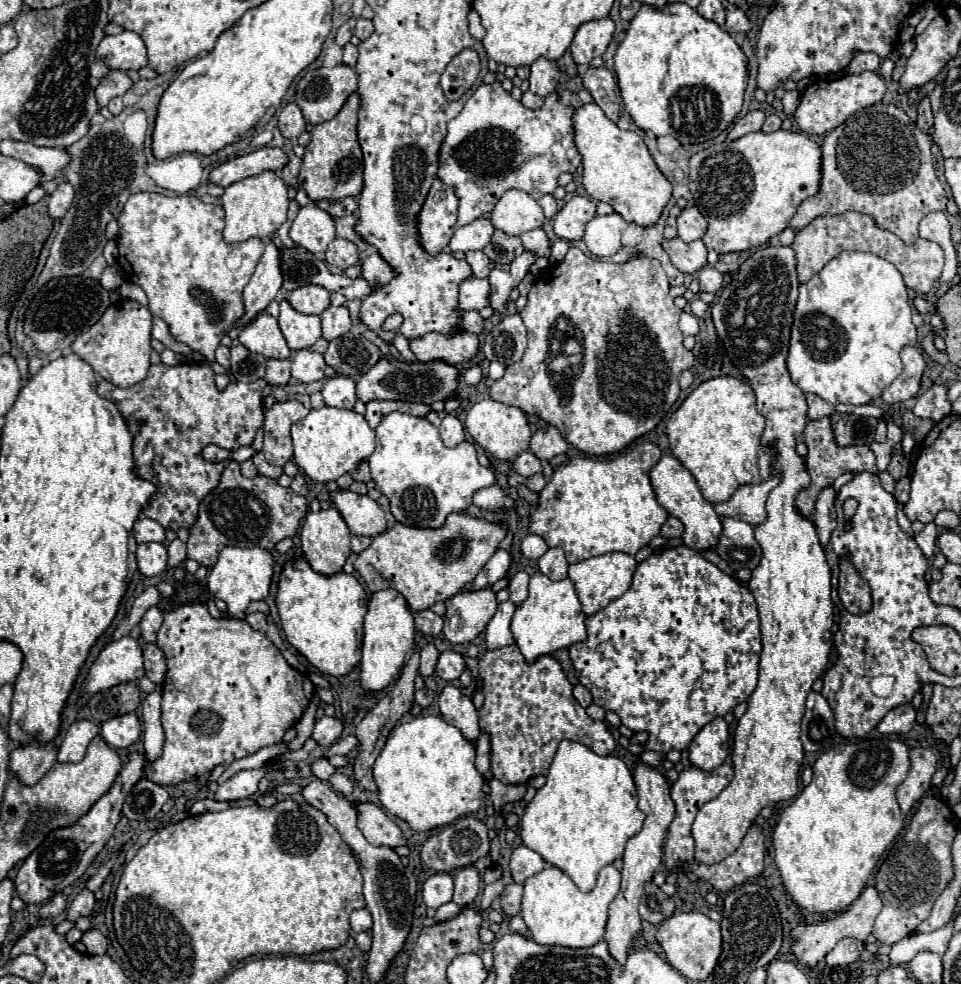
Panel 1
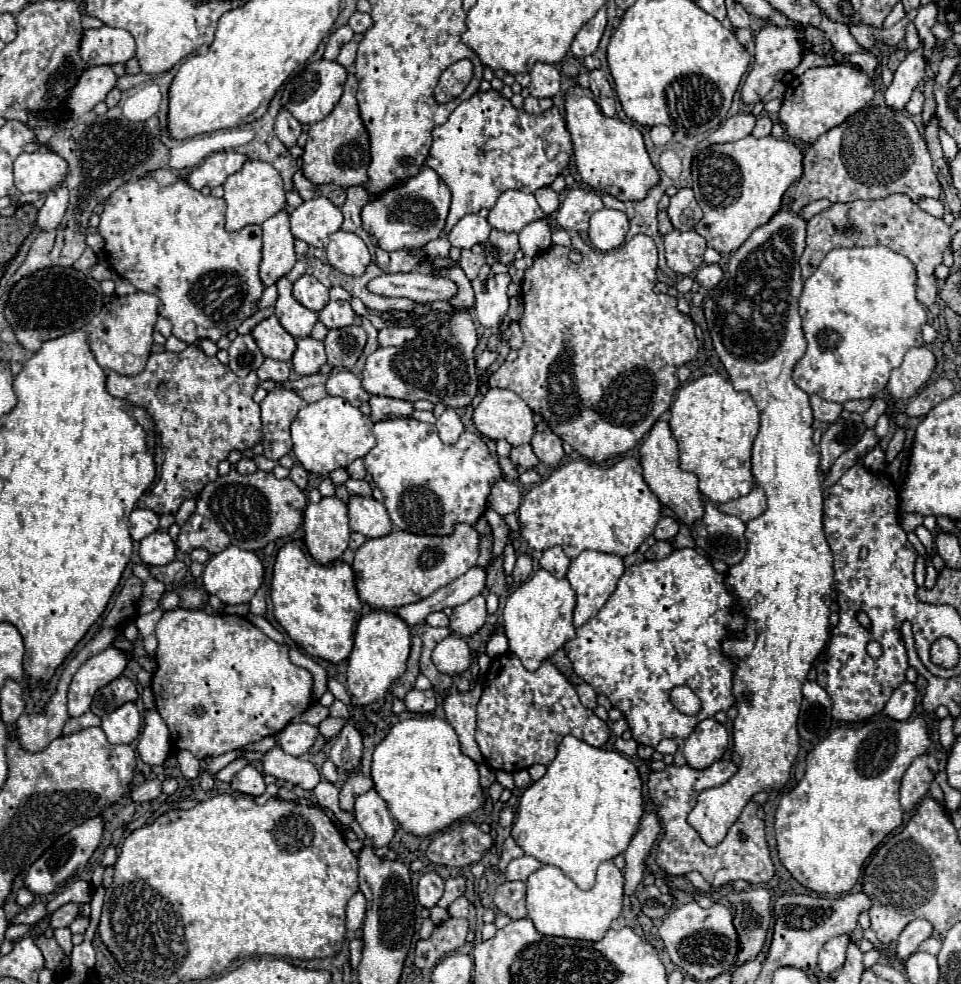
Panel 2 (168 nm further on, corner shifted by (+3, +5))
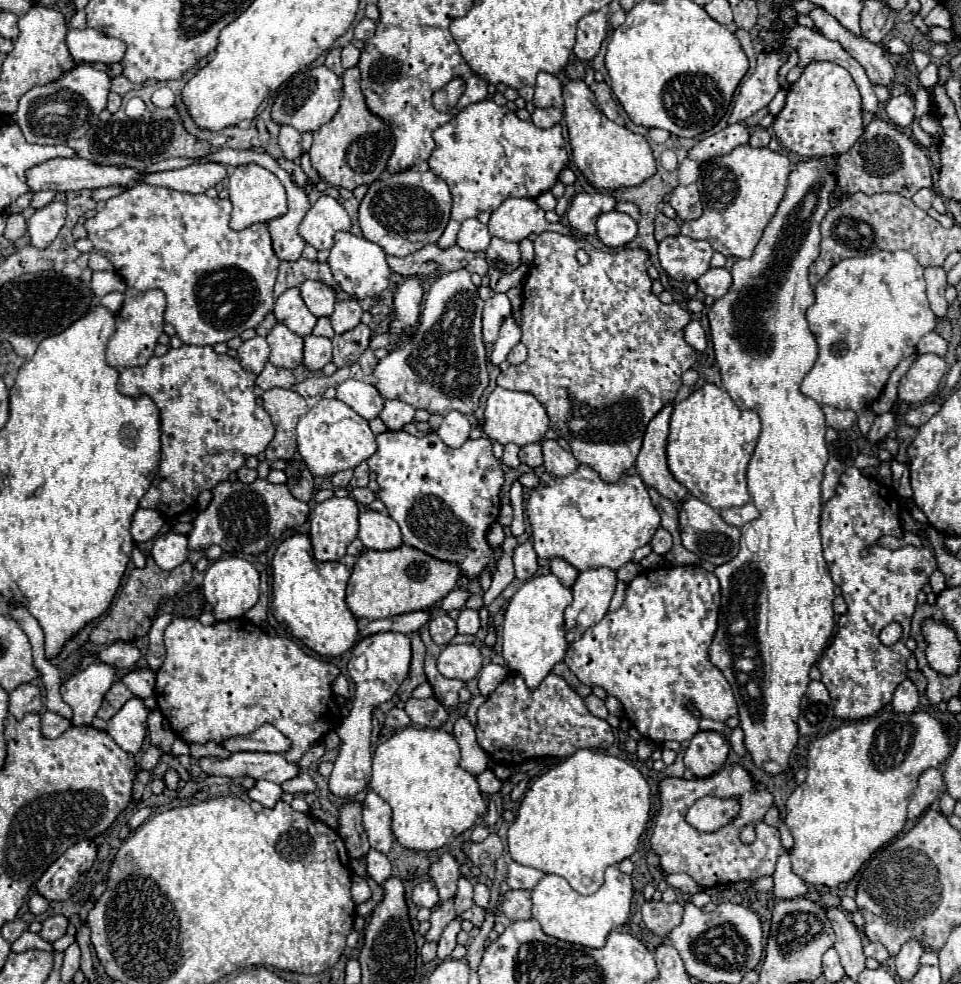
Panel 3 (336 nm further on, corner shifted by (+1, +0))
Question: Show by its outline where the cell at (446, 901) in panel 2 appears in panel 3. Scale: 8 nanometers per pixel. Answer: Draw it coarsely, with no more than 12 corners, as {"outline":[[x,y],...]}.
{"outline":[[453,899],[441,901],[431,915],[427,941],[439,941],[443,927],[455,913]]}

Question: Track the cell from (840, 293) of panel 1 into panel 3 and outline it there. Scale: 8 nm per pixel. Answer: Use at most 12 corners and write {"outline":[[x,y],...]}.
{"outline":[[909,251],[843,259],[801,391],[861,411],[935,329]]}

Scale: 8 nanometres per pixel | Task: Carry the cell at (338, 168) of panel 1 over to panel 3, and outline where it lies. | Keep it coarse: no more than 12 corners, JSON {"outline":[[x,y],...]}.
{"outline":[[359,69],[343,73],[335,117],[313,133],[311,165],[335,189],[385,171],[391,127],[375,117]]}

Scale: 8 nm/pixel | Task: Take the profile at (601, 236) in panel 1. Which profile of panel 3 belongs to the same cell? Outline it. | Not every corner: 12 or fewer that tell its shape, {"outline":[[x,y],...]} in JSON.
{"outline":[[603,213],[597,237],[605,247],[631,243],[637,223],[625,213]]}

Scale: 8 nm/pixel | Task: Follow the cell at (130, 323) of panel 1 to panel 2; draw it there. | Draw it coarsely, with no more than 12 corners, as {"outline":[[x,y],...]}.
{"outline":[[117,296],[87,324],[101,368],[139,374],[159,298]]}

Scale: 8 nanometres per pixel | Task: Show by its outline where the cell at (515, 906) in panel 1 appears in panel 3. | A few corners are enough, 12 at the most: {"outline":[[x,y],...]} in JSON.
{"outline":[[507,891],[501,911],[511,921],[531,919],[531,891]]}

